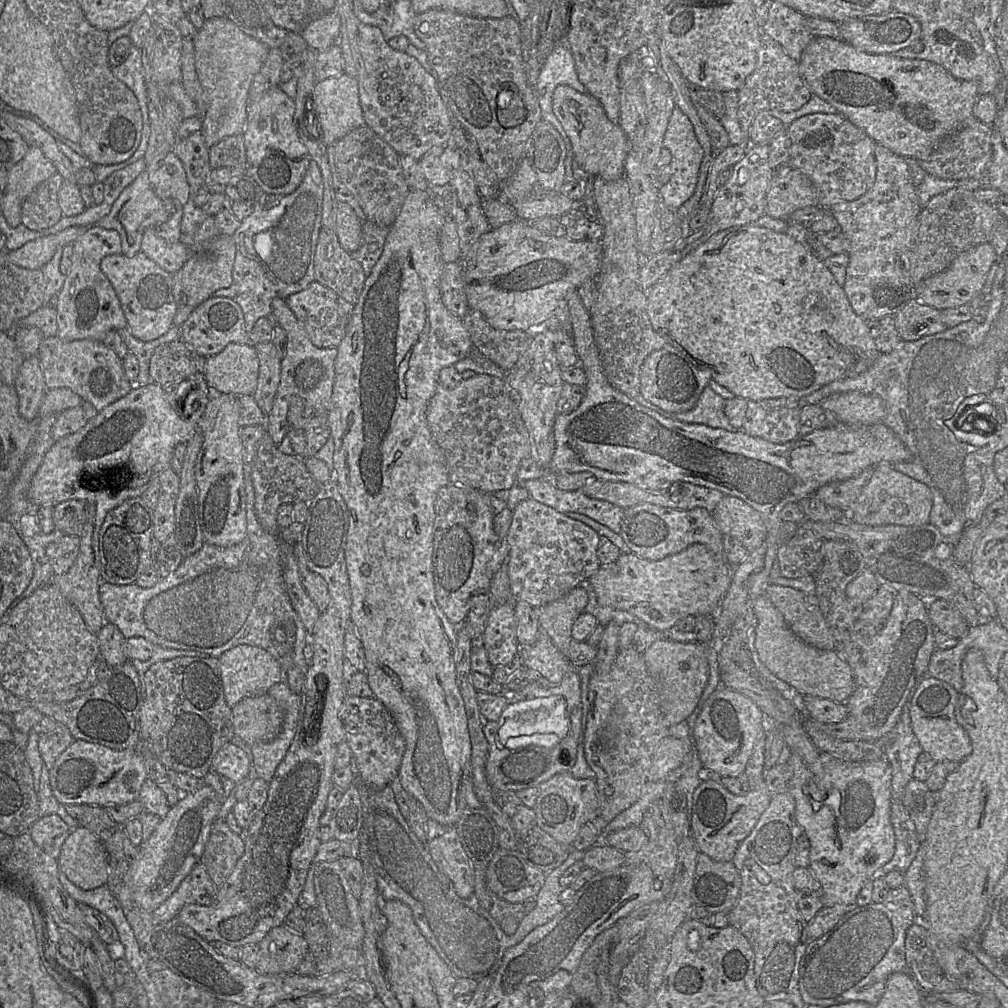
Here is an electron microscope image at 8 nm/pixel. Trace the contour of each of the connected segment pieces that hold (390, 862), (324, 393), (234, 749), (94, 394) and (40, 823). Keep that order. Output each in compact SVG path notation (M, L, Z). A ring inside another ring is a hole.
M359 780L355 785L358 787L364 808L365 829L369 837L370 856L381 900L400 900L411 908L420 932L457 979L468 978L480 982L489 975L495 975L507 949L518 944L535 928L551 921L566 907L560 901L560 894L565 889L560 884L560 878L568 868L583 859L585 851L572 849L560 866L546 874L545 882L535 898L537 904L529 914L520 921L514 917L505 917L498 923L480 905L474 895L463 899L455 893L451 881L440 872L426 845L410 829L395 801L391 785L381 790L370 790Z
M275 297L271 301L274 318L286 334L286 353L281 359L281 378L273 406L266 416L266 431L276 445L288 435L291 427L288 422L290 399L294 396L303 398L313 407L316 414L327 414L335 382L335 359L337 347L318 348L309 339L301 323L287 306L286 299Z
M230 742L225 744L216 755L212 769L220 776L239 784L249 776L254 776L251 771L251 764L252 760L249 754Z
M58 336L46 337L39 345L37 357L48 389L69 388L98 411L127 395L134 386L125 375L122 359L102 341L64 341Z
M56 814L39 817L29 828L33 842L49 856L57 859L71 829Z

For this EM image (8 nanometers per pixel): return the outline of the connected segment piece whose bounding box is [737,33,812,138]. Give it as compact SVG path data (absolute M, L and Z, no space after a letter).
M763 33L755 69L737 92L737 117L745 138L749 138L750 127L759 112L771 109L783 112L796 111L805 105L812 95L800 75L798 62L789 57L779 43Z

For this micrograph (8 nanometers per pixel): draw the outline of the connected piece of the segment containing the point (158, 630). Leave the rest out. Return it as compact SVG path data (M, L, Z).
M244 463L244 487L247 531L243 541L229 547L205 542L200 550L184 558L174 572L161 578L151 588L141 588L135 583L117 585L102 582L99 596L106 623L117 626L126 639L143 637L164 648L199 651L216 658L238 645L253 645L268 651L282 669L300 667L302 671L307 671L309 664L304 658L303 649L309 643L309 633L286 592L281 563L281 543L294 545L300 542L304 525L294 522L281 528L278 536L266 532L255 512L251 464Z

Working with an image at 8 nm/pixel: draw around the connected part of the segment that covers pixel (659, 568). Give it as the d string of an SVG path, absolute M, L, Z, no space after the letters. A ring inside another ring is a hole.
M695 543L660 560L648 560L632 552L622 554L616 562L601 565L588 581L603 606L629 612L651 628L667 632L689 615L697 617L718 612L732 581L733 567L736 566L730 566L726 560L718 559L704 544Z

